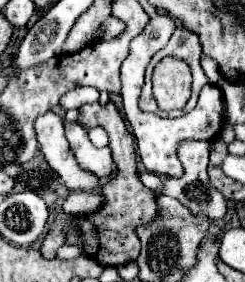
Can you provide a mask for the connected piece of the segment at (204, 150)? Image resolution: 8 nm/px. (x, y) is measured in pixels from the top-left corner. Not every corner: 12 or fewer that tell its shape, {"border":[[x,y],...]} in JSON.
{"border":[[208,142],[178,144],[182,178],[142,172],[146,188],[176,198],[210,222],[226,214],[226,198],[210,186]]}

